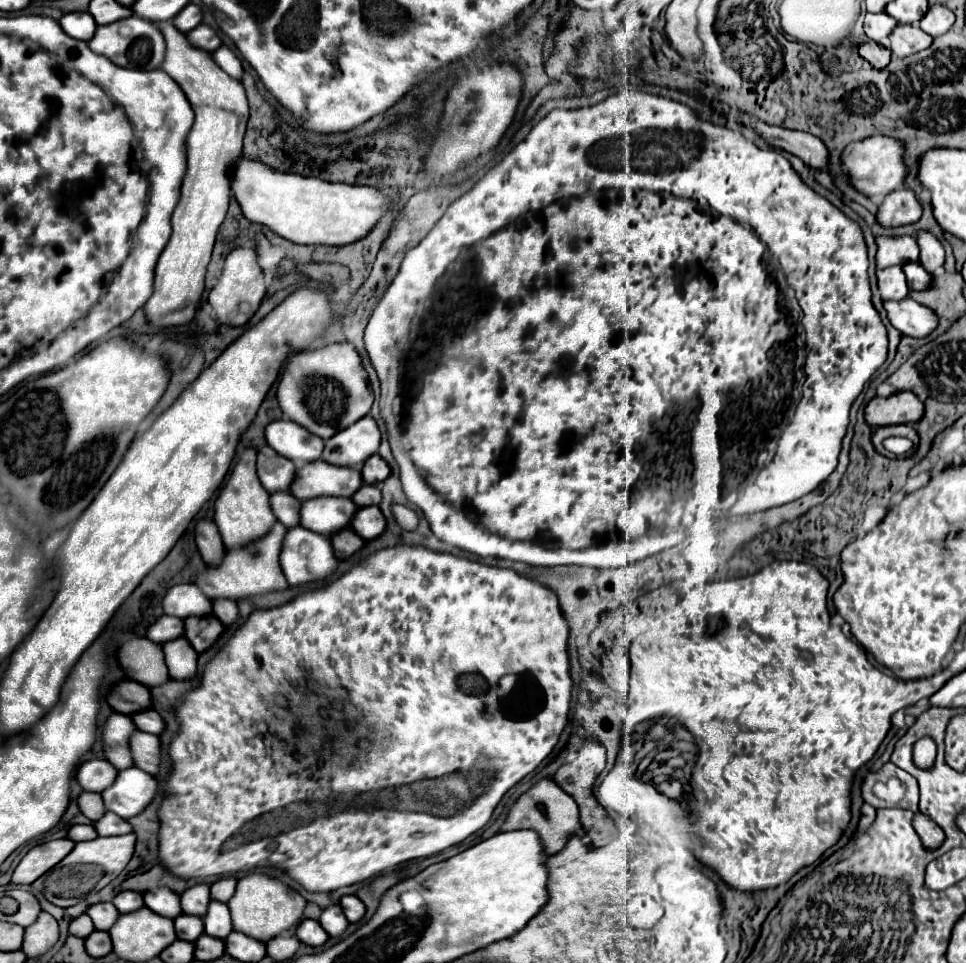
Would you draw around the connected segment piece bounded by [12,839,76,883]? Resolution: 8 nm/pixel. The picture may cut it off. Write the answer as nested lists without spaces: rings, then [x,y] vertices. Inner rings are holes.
[[[52,839],[34,845],[18,863],[12,875],[12,883],[34,883],[40,875],[58,865],[74,847],[72,839]]]

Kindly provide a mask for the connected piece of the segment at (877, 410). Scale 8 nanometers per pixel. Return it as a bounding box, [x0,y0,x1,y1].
[866,391,924,427]

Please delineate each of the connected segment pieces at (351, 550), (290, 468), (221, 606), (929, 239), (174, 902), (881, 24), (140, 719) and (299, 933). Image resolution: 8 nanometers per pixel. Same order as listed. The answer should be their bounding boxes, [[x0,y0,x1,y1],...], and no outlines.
[[332,529,364,561],[258,445,296,493],[212,599,238,627],[916,229,944,273],[144,887,182,919],[864,13,898,47],[132,709,164,735],[296,919,328,947]]

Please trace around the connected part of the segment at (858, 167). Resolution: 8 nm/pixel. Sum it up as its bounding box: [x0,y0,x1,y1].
[842,135,906,199]

